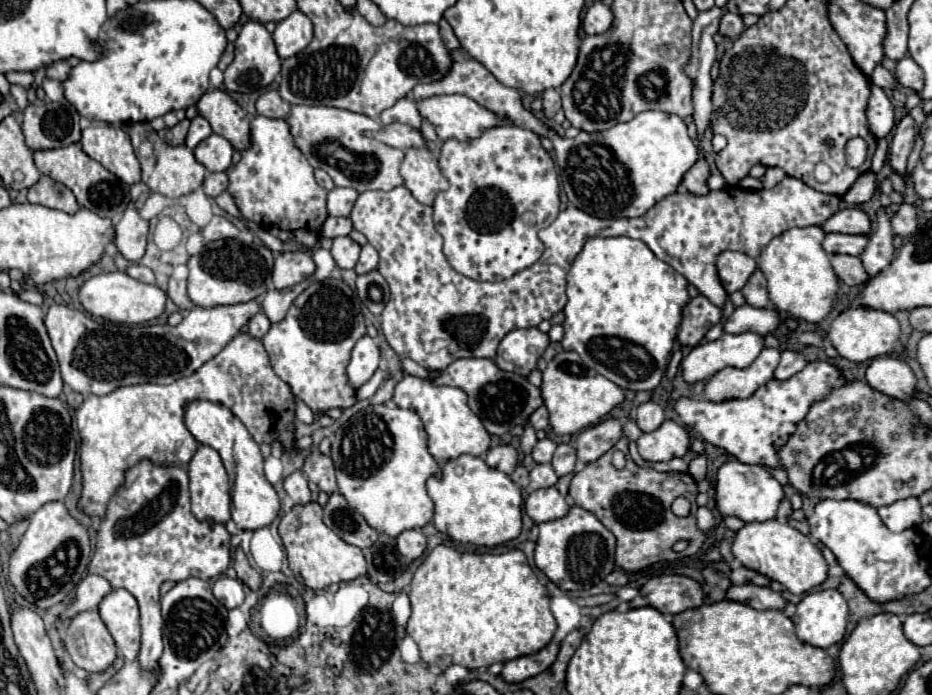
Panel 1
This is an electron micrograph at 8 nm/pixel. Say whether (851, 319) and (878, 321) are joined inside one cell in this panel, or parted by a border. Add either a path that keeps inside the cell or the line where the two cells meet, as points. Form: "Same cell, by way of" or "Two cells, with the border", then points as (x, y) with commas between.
Same cell, by way of (865, 323)

